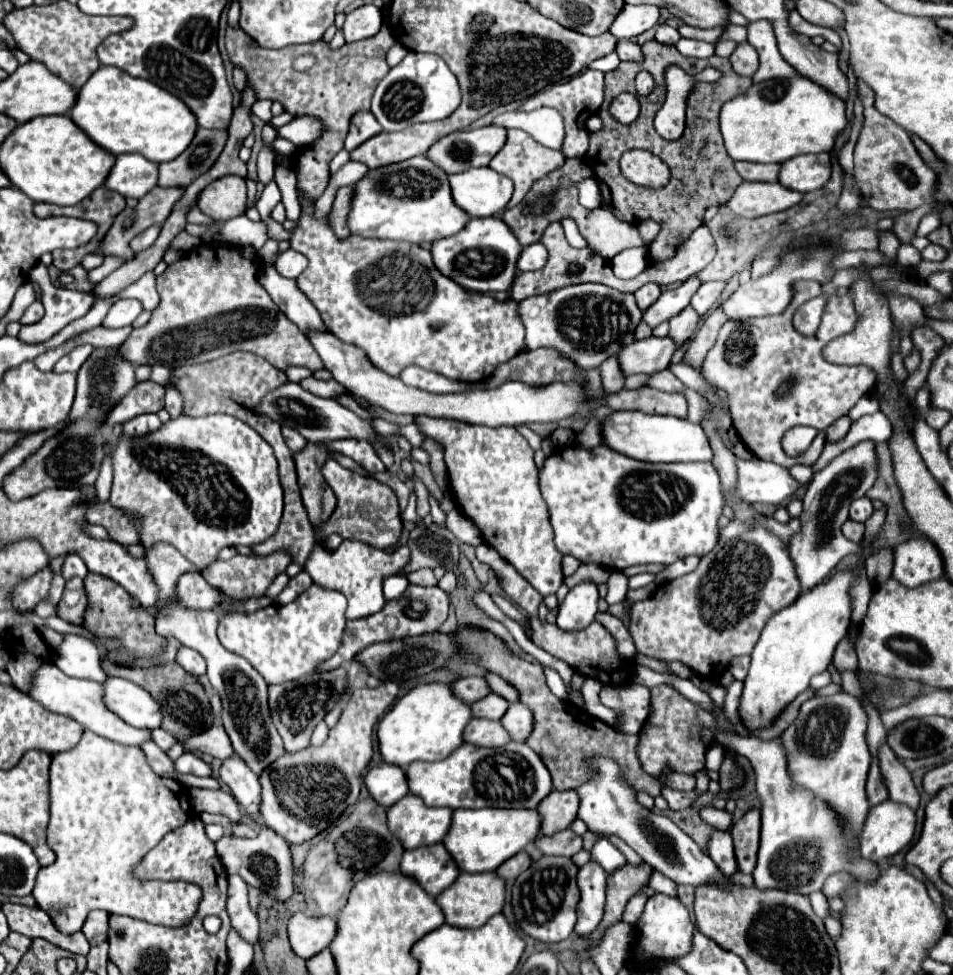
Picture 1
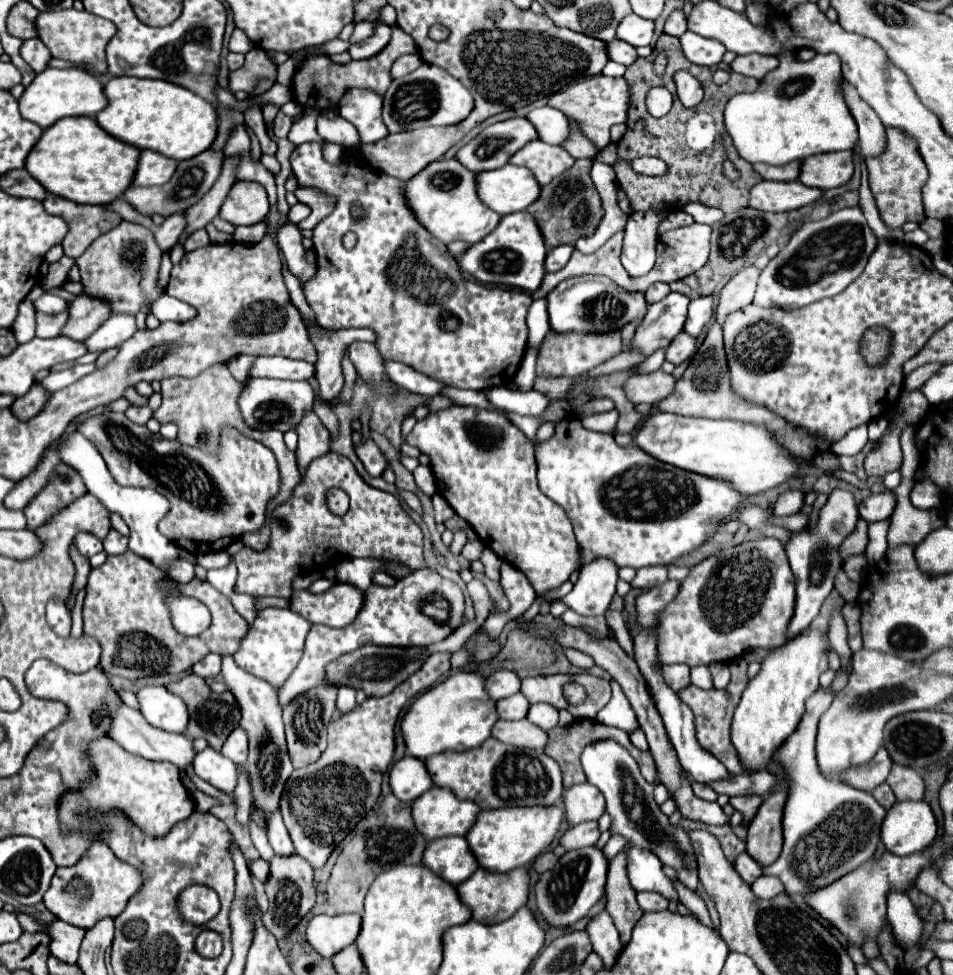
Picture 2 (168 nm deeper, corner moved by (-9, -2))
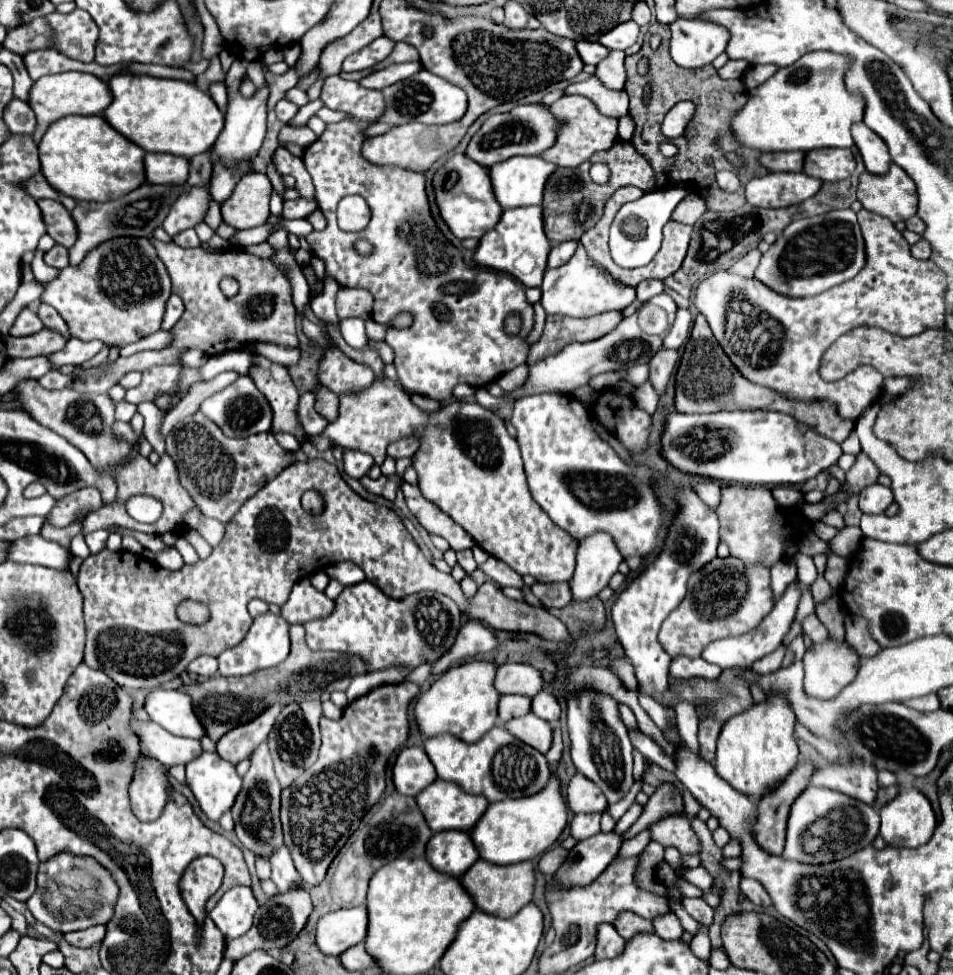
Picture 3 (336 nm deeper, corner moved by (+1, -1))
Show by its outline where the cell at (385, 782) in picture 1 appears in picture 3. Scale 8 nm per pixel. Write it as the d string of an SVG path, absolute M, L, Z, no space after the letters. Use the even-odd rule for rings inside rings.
M406 747L398 753L392 767L392 781L398 793L416 797L434 779L436 771L432 771L432 763L428 763L428 755L424 755L422 747Z

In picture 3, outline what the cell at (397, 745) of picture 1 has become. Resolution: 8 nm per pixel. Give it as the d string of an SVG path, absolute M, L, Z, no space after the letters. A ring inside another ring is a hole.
M468 661L442 673L430 685L430 689L418 697L414 705L414 717L422 737L430 739L442 733L450 733L466 743L476 743L486 731L490 731L498 721L496 705L500 699L500 695L492 687L494 675L496 665L488 661Z

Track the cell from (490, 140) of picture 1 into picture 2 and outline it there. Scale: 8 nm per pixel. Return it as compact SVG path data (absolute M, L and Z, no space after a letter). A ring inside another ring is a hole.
M510 118L484 128L472 142L460 148L456 158L472 172L496 170L530 140L538 140L534 124L526 118Z

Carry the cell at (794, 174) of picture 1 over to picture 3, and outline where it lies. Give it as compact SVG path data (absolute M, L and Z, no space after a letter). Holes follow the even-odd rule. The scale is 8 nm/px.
M820 149L808 151L804 157L804 173L820 181L842 181L852 175L856 167L854 155L848 149Z

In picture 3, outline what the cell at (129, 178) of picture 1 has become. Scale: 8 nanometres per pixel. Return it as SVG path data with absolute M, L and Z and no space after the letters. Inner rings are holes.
M152 155L144 157L144 177L148 183L186 183L188 159L176 155Z

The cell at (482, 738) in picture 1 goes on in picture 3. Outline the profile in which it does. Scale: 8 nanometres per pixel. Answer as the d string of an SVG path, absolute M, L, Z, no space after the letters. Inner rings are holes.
M528 713L524 717L518 719L510 719L506 723L502 723L502 727L514 735L516 739L524 741L526 745L534 747L540 753L546 753L552 741L552 727L550 723L544 723L542 719L538 719L536 715Z

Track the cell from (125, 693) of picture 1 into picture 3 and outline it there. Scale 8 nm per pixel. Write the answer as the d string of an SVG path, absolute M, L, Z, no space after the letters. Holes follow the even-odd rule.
M154 689L146 695L144 711L150 721L162 725L174 735L200 739L204 737L204 727L196 723L196 715L192 711L192 701L188 695L182 695L174 689Z

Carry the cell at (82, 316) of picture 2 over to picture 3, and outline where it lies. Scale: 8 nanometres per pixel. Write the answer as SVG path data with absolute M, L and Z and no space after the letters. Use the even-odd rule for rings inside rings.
M42 329L40 333L26 337L6 337L8 357L36 357L36 355L52 355L66 345L66 337L54 329Z

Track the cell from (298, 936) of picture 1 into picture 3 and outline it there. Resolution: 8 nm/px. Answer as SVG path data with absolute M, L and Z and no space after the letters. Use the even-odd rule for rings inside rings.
M364 905L328 913L316 925L316 945L324 955L340 955L348 947L364 941L366 923Z

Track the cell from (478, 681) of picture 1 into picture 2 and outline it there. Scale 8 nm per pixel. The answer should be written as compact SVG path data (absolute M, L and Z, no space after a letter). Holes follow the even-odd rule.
M496 670L486 678L486 690L492 700L508 698L516 692L520 692L520 676L510 670Z

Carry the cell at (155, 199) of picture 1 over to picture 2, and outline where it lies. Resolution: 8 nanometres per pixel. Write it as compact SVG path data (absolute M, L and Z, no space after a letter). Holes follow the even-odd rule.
M122 220L116 228L94 240L76 264L80 268L80 282L86 296L108 302L112 314L138 314L142 306L150 308L150 304L164 292L158 288L160 260L162 250L150 230L144 226L130 226L130 222Z

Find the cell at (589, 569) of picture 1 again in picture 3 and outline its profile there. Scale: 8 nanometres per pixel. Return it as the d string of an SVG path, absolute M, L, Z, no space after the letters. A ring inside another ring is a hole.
M488 557L486 563L478 565L478 569L482 569L490 579L494 579L500 587L516 587L516 589L524 589L524 581L522 575L518 575L514 569L510 569L504 561L496 559L496 557Z

